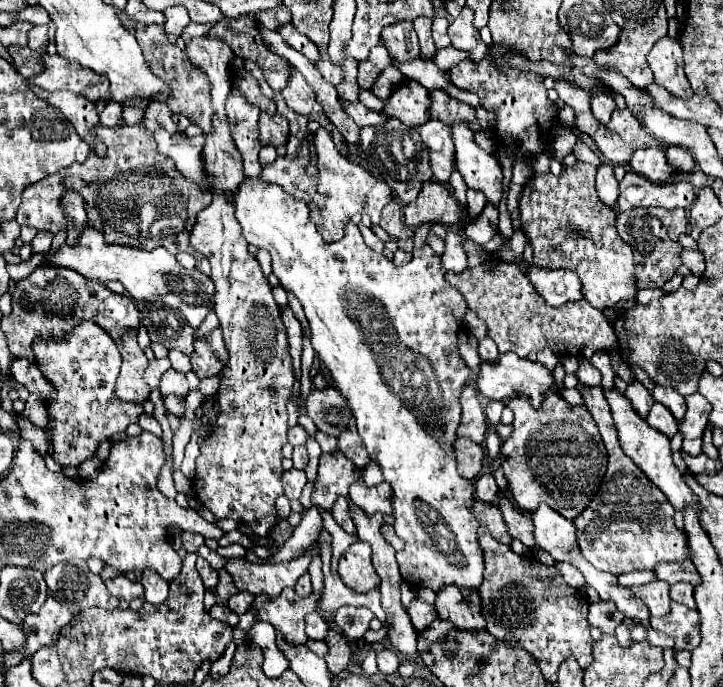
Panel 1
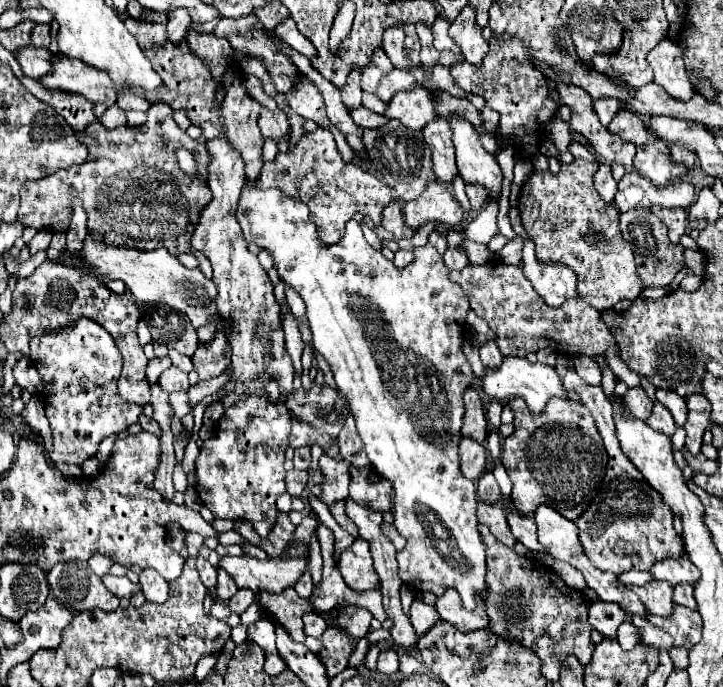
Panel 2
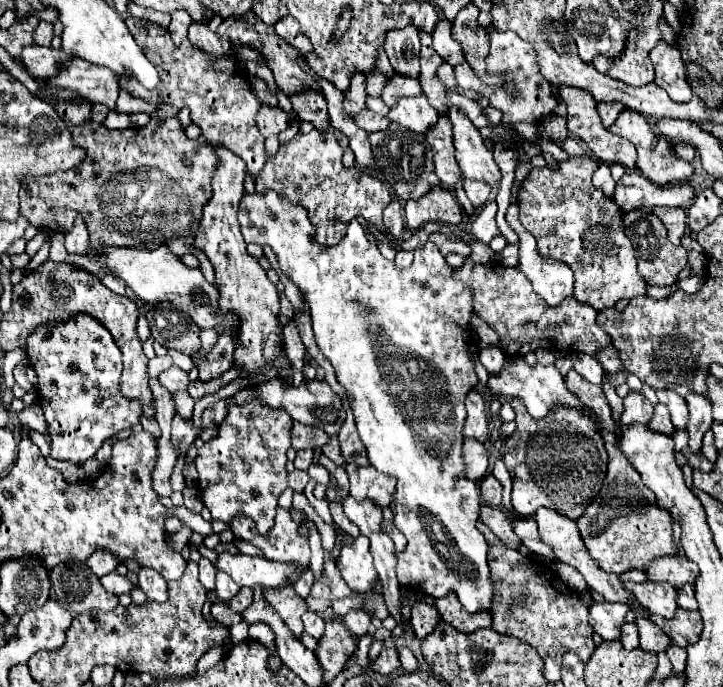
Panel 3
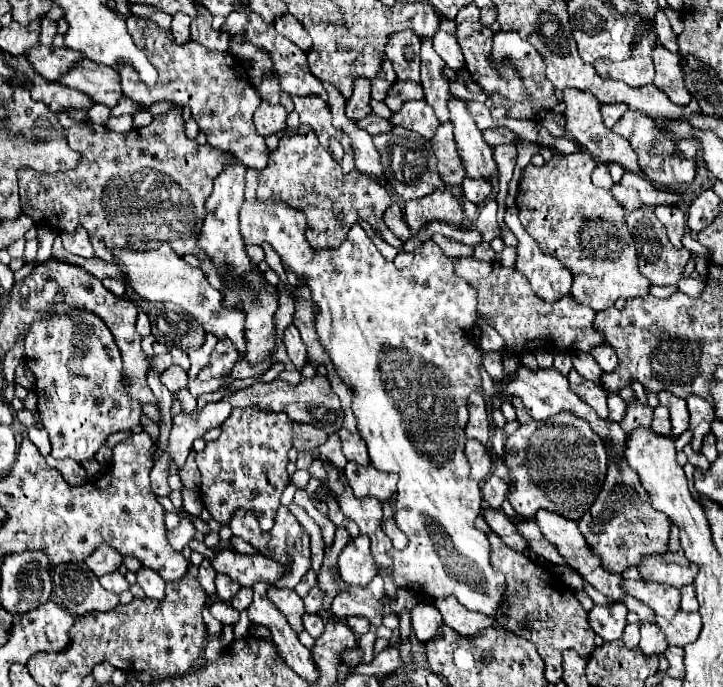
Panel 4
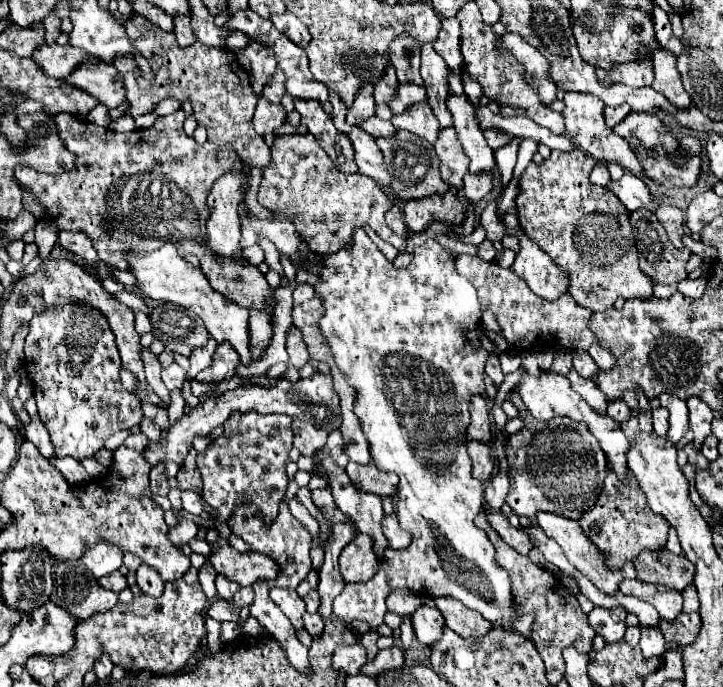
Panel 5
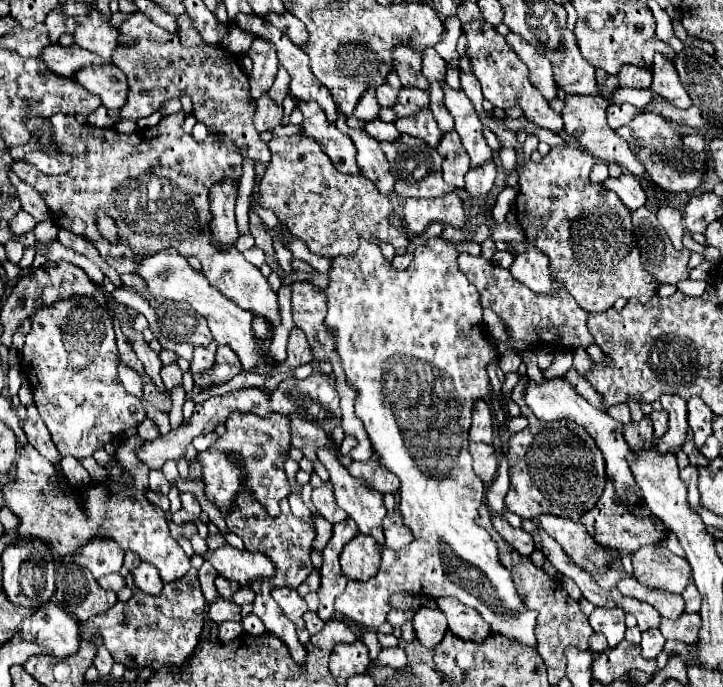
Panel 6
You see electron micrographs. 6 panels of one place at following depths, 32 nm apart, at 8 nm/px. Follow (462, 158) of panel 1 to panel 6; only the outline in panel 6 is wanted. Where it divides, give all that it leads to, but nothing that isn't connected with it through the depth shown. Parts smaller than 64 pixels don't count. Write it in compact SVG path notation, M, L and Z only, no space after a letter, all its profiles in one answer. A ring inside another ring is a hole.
M442 84L442 90L444 90L444 104L448 112L454 116L456 132L460 134L464 150L472 160L472 168L486 164L488 160L492 160L492 150L482 136L484 126L470 98L464 94L464 90L452 90L448 84Z

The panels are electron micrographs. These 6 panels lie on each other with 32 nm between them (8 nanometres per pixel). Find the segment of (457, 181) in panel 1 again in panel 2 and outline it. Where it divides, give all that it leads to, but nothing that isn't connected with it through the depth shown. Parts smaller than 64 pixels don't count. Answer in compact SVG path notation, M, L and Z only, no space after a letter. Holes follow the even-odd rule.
M460 175L456 176L456 178L454 178L453 192L454 192L454 197L458 200L458 202L462 206L464 212L470 212L471 205L470 205L470 202L466 195L465 182L464 182L464 180L462 180Z

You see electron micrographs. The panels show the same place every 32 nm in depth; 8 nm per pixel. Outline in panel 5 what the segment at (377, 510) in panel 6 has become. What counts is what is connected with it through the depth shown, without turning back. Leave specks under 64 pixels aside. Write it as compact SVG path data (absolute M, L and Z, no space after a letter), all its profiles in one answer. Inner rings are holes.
M318 450L318 458L320 464L324 466L324 470L328 472L328 482L334 494L334 500L338 504L338 508L350 518L354 520L358 532L366 532L368 536L374 538L374 550L382 560L382 554L386 550L386 538L382 534L380 522L384 518L384 508L382 508L382 498L378 494L366 494L360 492L354 482L348 478L346 470L340 468L330 454Z

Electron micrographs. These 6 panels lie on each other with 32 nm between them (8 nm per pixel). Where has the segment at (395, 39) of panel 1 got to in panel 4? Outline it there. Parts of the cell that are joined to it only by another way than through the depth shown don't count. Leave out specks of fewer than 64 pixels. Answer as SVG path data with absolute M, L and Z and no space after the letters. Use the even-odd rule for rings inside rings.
M398 32L398 36L390 36L385 53L392 62L398 80L412 80L420 84L420 47L418 36L410 36L410 32Z

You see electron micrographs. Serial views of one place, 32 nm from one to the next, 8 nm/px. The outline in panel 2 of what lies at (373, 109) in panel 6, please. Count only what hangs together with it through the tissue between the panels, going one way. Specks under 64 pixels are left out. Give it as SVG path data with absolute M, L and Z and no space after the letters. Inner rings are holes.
M352 68L350 70L348 84L340 92L342 92L344 106L348 110L354 110L354 108L360 108L362 106L362 86L360 86L360 70L358 68Z

